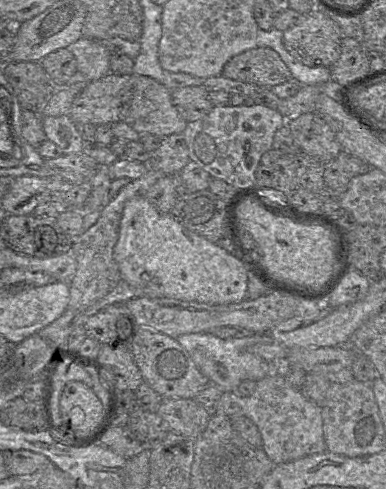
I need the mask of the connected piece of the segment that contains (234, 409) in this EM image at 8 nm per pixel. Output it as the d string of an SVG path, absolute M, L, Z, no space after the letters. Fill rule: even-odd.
M281 374L256 381L255 390L248 397L238 396L235 392L223 392L212 413L249 418L261 434L262 448L275 465L327 451L321 408L307 400L299 389L289 387Z

